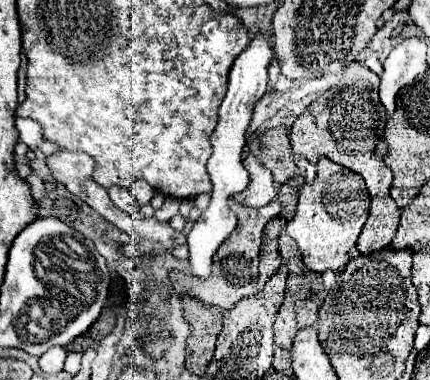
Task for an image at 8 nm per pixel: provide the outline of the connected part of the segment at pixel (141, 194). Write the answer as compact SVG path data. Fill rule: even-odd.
M134 181L134 185L132 185L130 189L132 189L132 193L134 193L134 197L138 199L140 205L150 203L150 199L152 199L152 195L154 195L154 189L152 189L146 181Z

